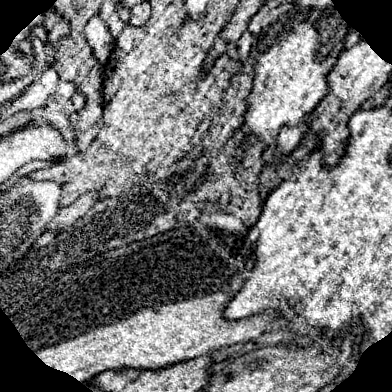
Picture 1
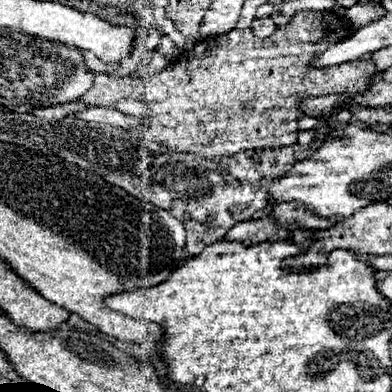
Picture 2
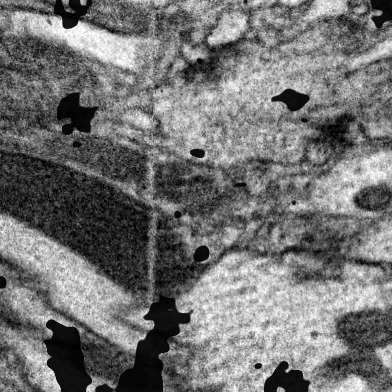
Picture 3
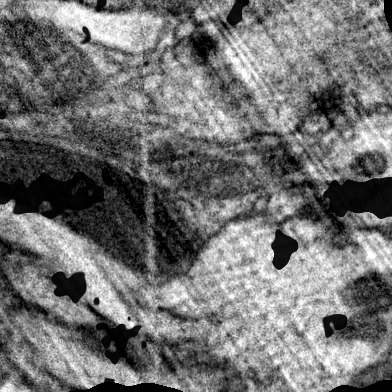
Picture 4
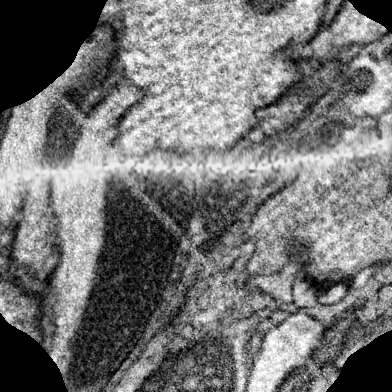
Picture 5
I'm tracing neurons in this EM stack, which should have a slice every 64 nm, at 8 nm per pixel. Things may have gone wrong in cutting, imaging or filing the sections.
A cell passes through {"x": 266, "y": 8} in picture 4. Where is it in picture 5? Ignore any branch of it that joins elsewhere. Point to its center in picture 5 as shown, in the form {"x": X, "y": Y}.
{"x": 361, "y": 278}

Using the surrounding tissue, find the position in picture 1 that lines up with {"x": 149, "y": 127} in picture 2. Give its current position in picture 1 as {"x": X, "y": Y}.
{"x": 137, "y": 167}

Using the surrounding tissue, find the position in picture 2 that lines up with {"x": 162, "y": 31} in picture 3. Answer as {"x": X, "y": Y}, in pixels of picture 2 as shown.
{"x": 155, "y": 20}

